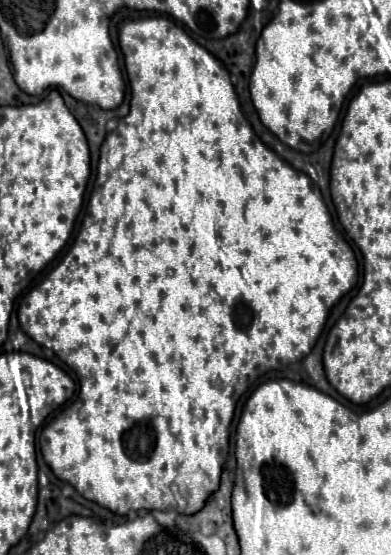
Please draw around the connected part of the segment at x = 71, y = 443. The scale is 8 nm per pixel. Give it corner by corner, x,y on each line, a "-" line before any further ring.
166,17
120,21
118,43
124,53
124,65
132,89
130,113
118,121
118,127
110,131
102,143
96,181
80,233
44,281
20,299
18,321
36,343
52,349
80,379
78,399
62,409
56,419
46,423
40,433
40,451
54,475
68,481
86,499
92,499
118,515
138,509
170,509
192,515
204,507
206,499
220,485
222,463
228,455
228,429
236,401
250,389
258,375
278,367
278,363
288,365
300,361
310,353
332,305
356,285
358,263
346,239
336,231
326,203
312,179
290,167
256,137
240,111
226,67
210,51
200,47
182,27

